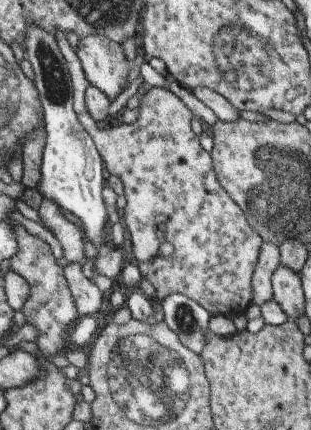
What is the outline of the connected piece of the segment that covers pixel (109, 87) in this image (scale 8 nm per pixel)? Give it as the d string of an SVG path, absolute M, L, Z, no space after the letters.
M104 36L81 38L76 55L89 85L97 87L107 98L115 100L130 87L127 77L131 63L119 42Z

